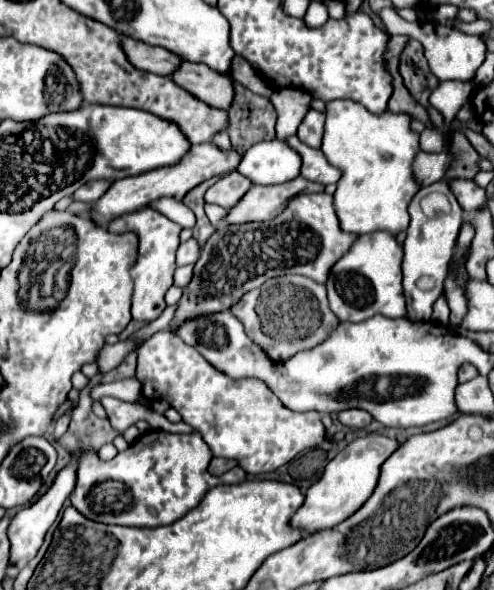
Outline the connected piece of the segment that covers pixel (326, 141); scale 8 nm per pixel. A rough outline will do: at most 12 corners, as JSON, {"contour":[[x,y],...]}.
{"contour":[[328,101],[322,153],[348,233],[408,229],[408,113]]}

